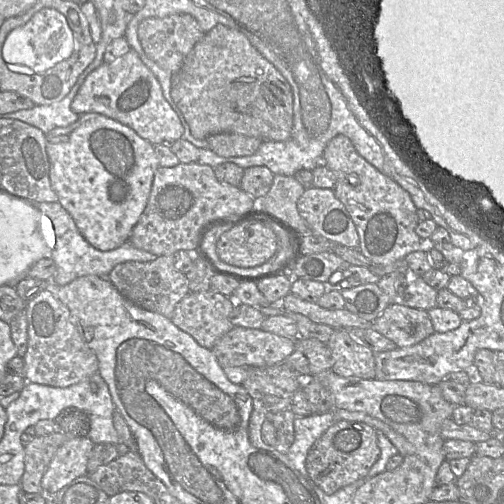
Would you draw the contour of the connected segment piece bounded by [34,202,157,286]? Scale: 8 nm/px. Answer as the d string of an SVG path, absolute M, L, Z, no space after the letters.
M59 202L34 203L36 207L46 215L52 222L55 232L55 246L50 259L56 266L53 281L57 285L66 285L74 279L85 275L97 275L107 277L110 271L117 265L127 261L147 262L154 260L157 255L135 248L126 241L118 248L101 251L90 245L79 232L71 215L61 206Z

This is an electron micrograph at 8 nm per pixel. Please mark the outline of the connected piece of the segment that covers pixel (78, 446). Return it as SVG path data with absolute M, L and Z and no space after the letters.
M70 437L55 452L41 480L42 492L54 496L78 477L89 475L87 462L95 444L88 437Z

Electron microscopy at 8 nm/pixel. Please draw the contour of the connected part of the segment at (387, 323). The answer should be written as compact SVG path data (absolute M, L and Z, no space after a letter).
M396 302L389 304L371 323L371 328L393 341L397 348L413 346L435 333L426 310Z

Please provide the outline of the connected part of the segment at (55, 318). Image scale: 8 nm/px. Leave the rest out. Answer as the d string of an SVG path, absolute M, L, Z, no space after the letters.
M50 291L40 292L26 305L28 347L23 360L27 382L66 388L83 380L90 380L98 372L98 360L83 341L71 322L69 309Z

